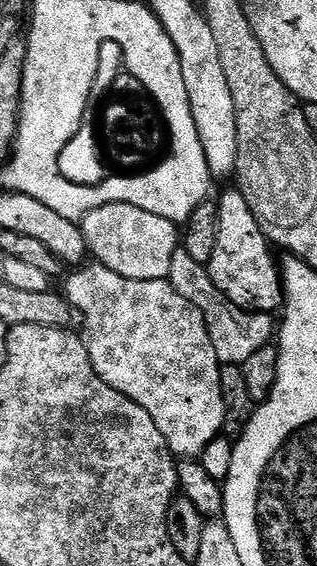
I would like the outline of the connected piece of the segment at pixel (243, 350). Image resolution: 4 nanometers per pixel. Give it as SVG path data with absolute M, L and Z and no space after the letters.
M183 247L178 248L173 256L169 283L173 286L173 290L177 290L177 294L181 294L181 298L193 302L193 306L197 306L197 310L203 312L205 326L209 330L213 350L217 350L220 365L242 366L245 358L252 356L256 350L261 350L261 346L272 343L277 332L276 321L271 321L274 319L266 312L246 312L245 309L231 304L229 298L225 298L225 294L217 290L204 264L193 262L193 258L189 258L189 254Z

